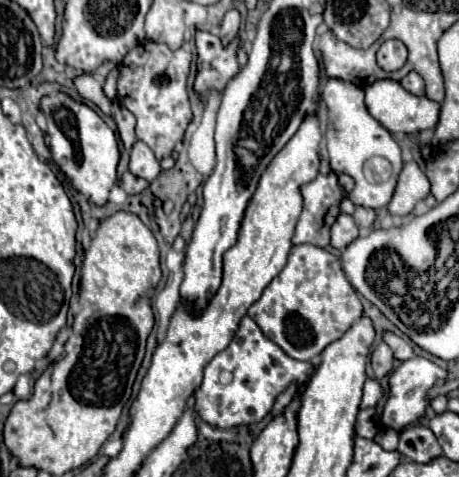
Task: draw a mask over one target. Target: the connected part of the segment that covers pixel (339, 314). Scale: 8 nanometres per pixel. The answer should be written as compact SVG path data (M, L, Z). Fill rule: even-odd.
M293 245L287 265L265 287L261 299L249 307L247 315L289 357L313 361L363 315L363 305L357 291L347 283L341 263L333 253L315 245Z

